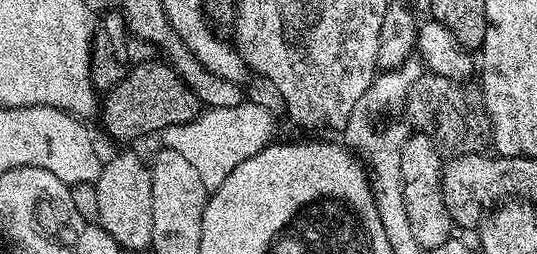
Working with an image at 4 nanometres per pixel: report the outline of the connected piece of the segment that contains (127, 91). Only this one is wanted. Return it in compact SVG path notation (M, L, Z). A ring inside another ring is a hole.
M146 61L130 66L124 77L109 88L104 96L99 119L105 122L105 131L111 138L125 143L140 135L156 136L171 125L190 123L201 114L203 105L195 97L193 90L166 62L157 62Z

